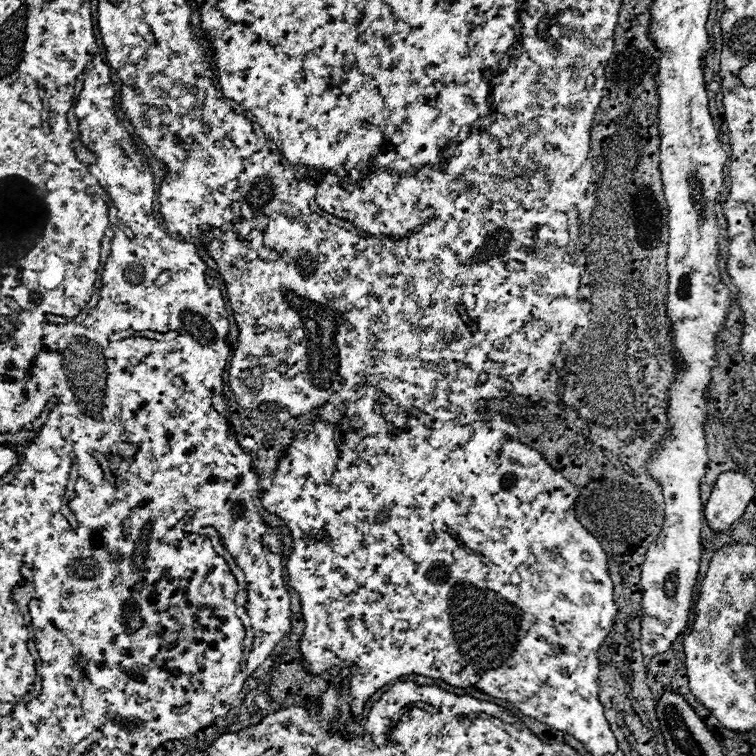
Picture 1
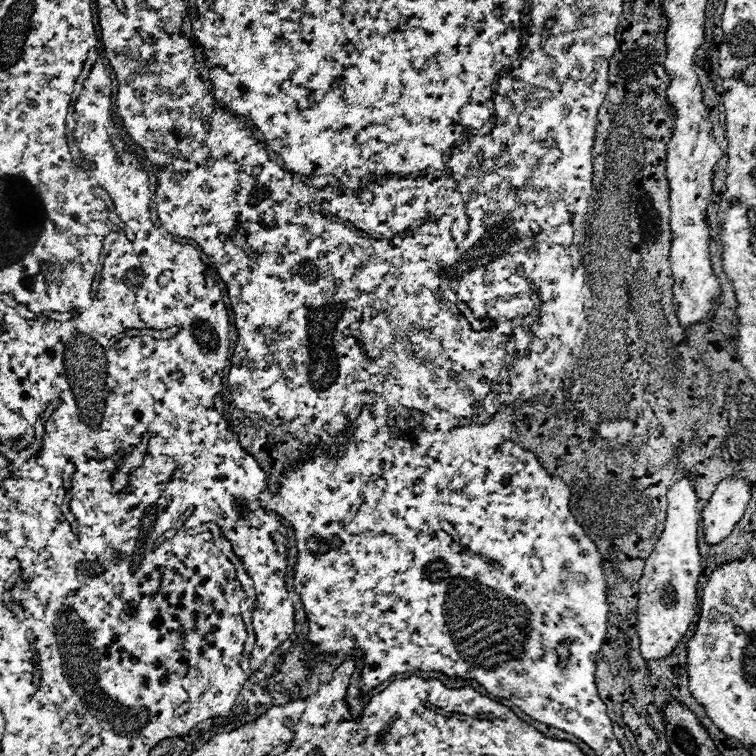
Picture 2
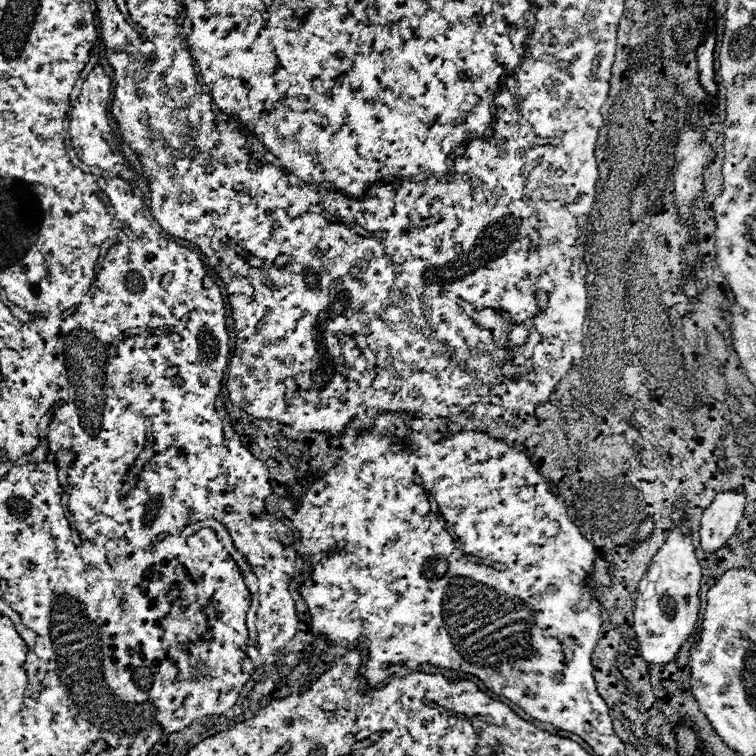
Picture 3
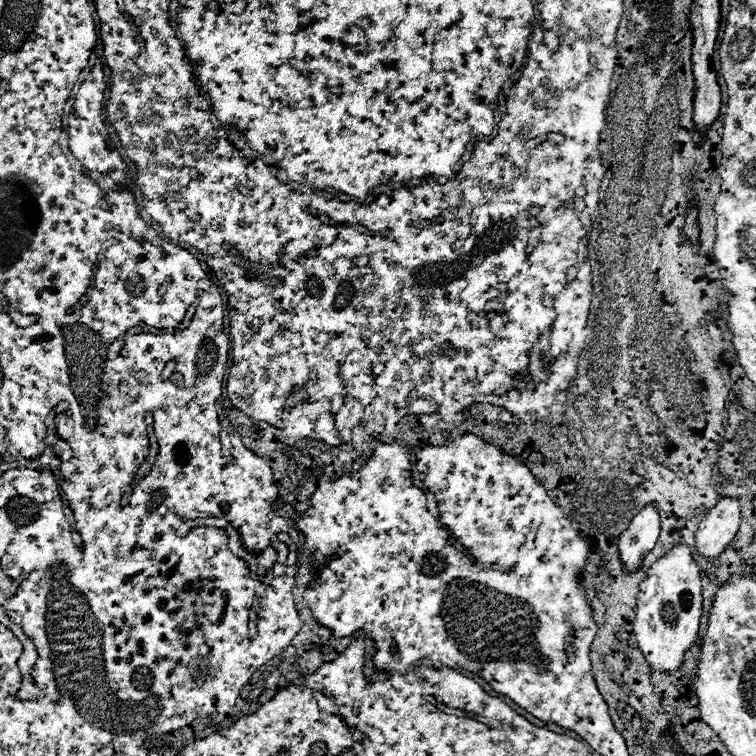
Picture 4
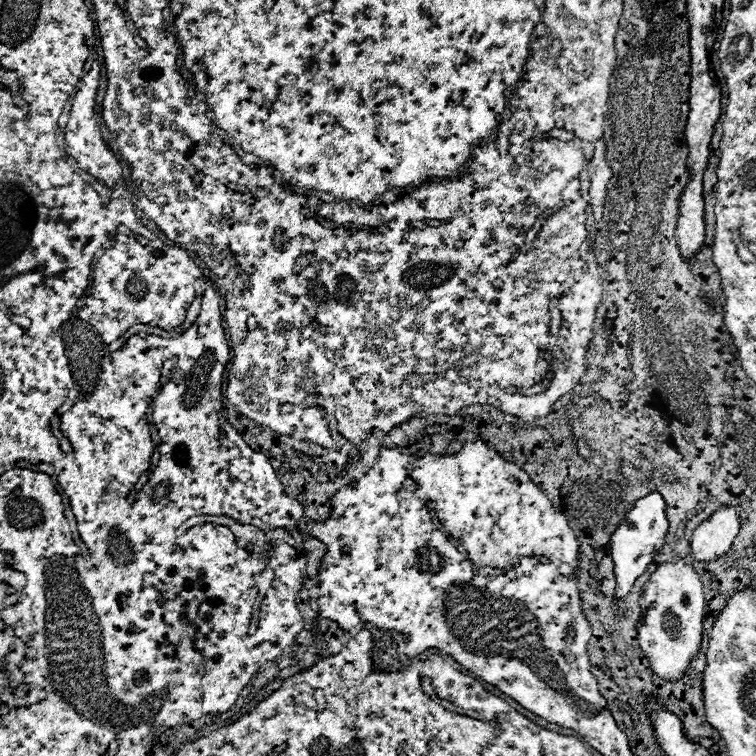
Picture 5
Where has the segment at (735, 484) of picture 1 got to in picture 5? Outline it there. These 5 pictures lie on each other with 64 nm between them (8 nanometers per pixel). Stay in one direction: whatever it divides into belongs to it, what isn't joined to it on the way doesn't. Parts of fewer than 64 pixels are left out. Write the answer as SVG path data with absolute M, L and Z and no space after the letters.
M720 506L692 534L692 556L700 562L712 562L724 556L740 530L740 516L734 506Z

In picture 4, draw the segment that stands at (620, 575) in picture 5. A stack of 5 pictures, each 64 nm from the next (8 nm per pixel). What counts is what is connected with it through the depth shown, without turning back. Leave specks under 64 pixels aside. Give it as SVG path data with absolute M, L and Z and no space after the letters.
M648 504L638 516L632 518L628 532L624 532L618 540L620 558L628 570L640 566L644 554L648 554L660 534L660 516L654 510L654 504Z

